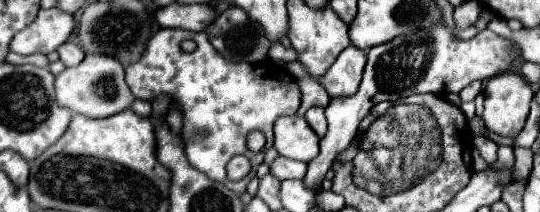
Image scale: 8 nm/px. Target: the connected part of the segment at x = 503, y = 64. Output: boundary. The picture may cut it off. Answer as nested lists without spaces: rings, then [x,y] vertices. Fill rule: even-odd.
[[[440,21],[426,29],[426,37],[418,37],[416,41],[396,37],[388,43],[374,45],[366,55],[368,61],[358,91],[348,97],[334,97],[326,107],[328,133],[324,135],[324,139],[320,139],[320,155],[312,163],[308,163],[308,173],[304,177],[306,187],[314,189],[324,179],[324,173],[332,167],[336,155],[352,143],[358,133],[360,121],[370,113],[376,103],[398,101],[416,93],[460,93],[468,83],[476,79],[490,79],[510,67],[512,55],[508,55],[508,43],[512,41],[498,37],[490,29],[480,31],[474,39],[462,41],[454,37],[452,31],[448,31],[446,25]]]

